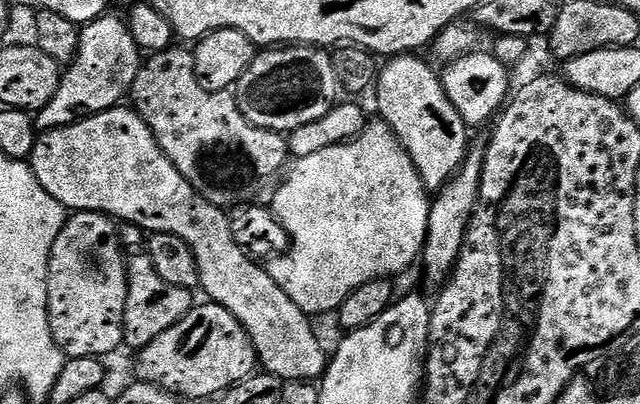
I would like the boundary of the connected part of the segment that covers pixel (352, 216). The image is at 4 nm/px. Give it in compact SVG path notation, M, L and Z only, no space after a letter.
M385 123L378 124L368 124L367 128L354 141L346 141L344 145L325 147L325 151L317 151L317 155L298 158L294 162L295 170L291 174L288 172L282 178L283 186L275 193L273 212L277 220L285 227L285 231L291 236L291 248L281 257L270 258L266 262L265 268L267 274L273 279L273 283L277 283L277 287L281 287L281 291L285 291L285 295L289 295L289 299L293 299L293 303L297 303L297 307L301 307L303 312L308 315L327 313L330 309L331 312L338 310L339 304L353 291L357 291L357 287L370 281L394 278L394 273L405 272L414 261L416 264L423 252L423 244L427 238L427 228L429 227L432 198L429 196L428 189L423 186L421 175L417 171L413 159L405 151L403 144L395 138L391 128Z

